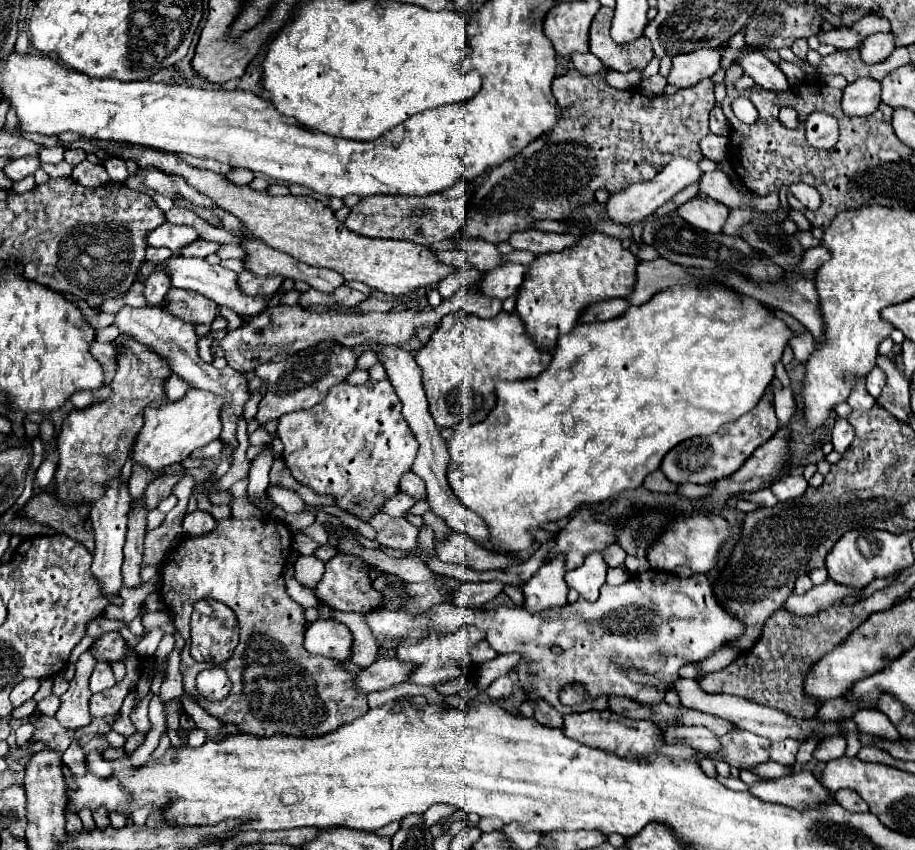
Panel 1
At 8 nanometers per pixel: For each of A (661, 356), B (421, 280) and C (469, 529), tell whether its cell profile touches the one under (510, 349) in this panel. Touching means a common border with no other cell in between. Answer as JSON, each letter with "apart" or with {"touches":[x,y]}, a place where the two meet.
{"A":{"touches":[496,394]},"B":"apart","C":{"touches":[424,391]}}

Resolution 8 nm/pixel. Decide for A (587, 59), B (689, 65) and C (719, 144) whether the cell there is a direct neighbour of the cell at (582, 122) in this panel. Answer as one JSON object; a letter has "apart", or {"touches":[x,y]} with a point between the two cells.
{"A":{"touches":[587,74]},"B":{"touches":[694,84]},"C":{"touches":[698,144]}}

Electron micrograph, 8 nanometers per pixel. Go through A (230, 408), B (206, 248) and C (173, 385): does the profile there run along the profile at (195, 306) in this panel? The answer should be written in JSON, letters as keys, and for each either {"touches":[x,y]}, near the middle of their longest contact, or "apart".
{"A":{"touches":[178,317]},"B":"apart","C":"apart"}

